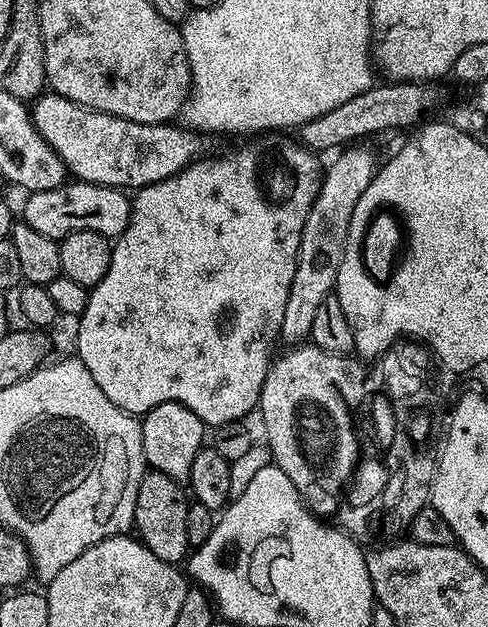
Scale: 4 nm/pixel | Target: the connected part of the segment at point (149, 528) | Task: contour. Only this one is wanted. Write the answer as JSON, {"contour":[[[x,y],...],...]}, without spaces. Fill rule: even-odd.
{"contour":[[[152,470],[143,476],[143,488],[139,491],[139,504],[135,510],[137,535],[154,555],[166,563],[182,564],[193,547],[189,537],[193,503],[189,495],[187,500],[186,494],[184,484],[165,473]]]}

